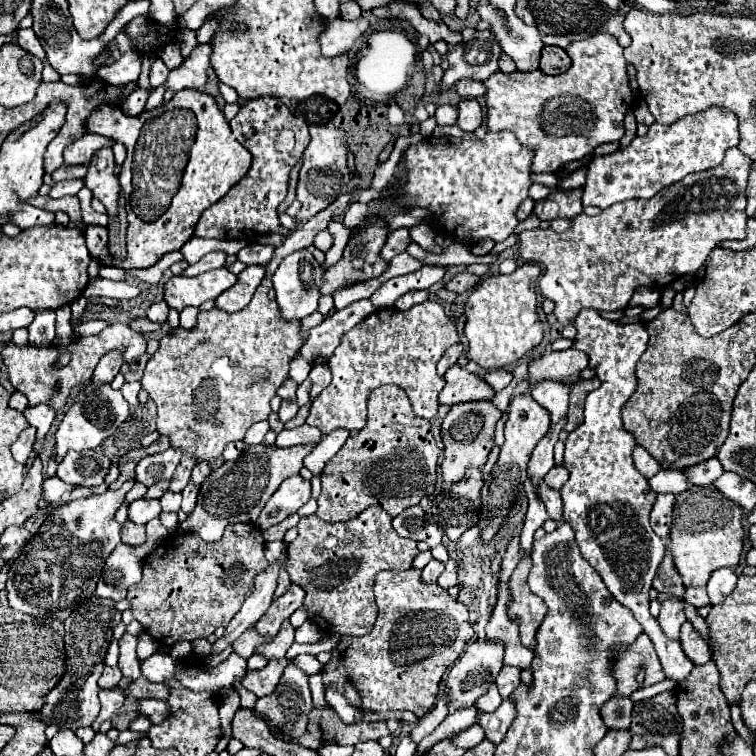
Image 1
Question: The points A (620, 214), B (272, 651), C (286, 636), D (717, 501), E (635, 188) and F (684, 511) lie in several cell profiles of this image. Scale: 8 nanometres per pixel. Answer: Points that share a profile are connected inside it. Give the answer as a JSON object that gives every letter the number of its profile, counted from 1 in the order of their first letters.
{"A":1,"B":2,"C":2,"D":3,"E":4,"F":3}

